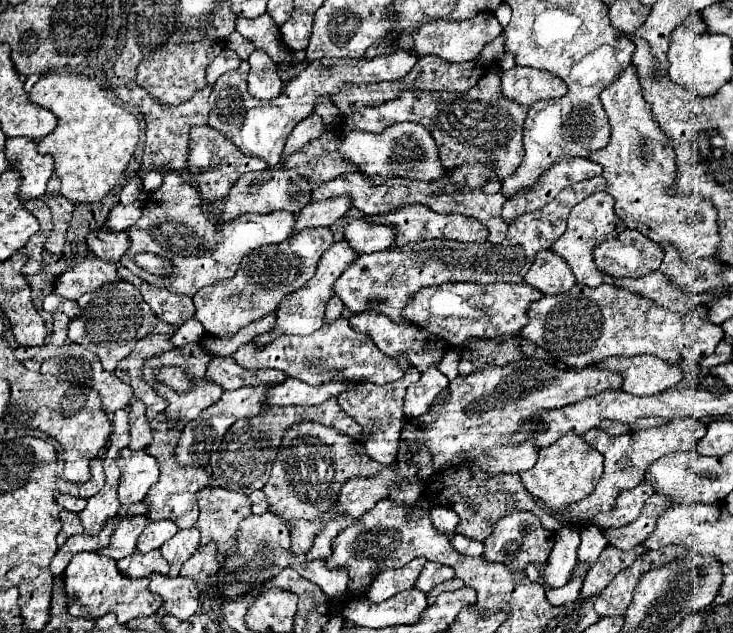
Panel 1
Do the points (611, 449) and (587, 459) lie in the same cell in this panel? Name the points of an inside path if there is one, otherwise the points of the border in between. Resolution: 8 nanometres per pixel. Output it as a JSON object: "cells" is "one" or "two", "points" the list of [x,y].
{"cells":"two","points":[[584,499],[595,490],[600,477],[603,475],[604,458],[595,448],[584,443],[581,437]]}

